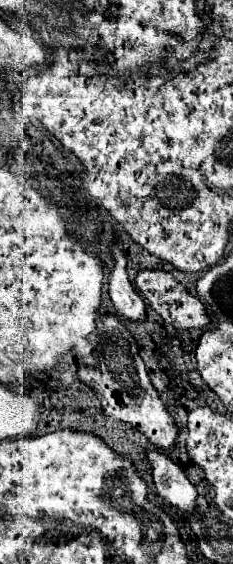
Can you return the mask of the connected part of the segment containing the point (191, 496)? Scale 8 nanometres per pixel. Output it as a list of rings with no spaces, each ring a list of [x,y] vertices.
[[[154,447],[144,449],[144,455],[152,465],[152,479],[156,485],[156,493],[164,497],[168,503],[176,505],[184,515],[192,515],[198,493],[184,475],[182,467]]]

